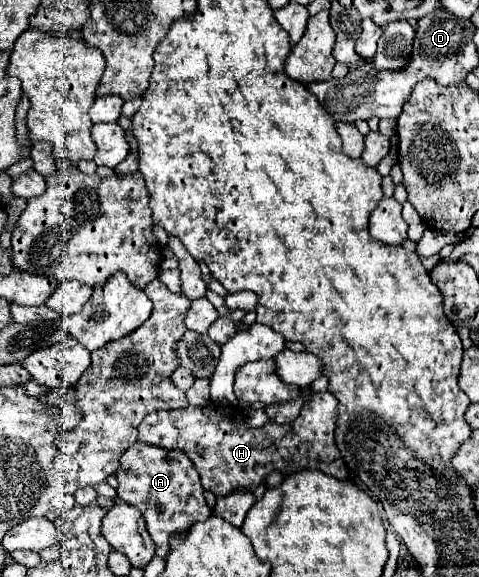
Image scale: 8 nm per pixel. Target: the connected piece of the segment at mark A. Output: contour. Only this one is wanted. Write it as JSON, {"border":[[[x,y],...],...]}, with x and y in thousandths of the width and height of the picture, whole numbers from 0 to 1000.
{"border":[[[282,766],[253,790],[253,808],[240,825],[248,832],[244,860],[294,884],[332,967],[349,967],[349,960],[357,957],[357,929],[386,925],[399,908],[432,901],[445,891],[428,870],[420,828],[411,825],[411,815],[403,811],[395,790],[378,780],[344,780],[332,773]]]}

